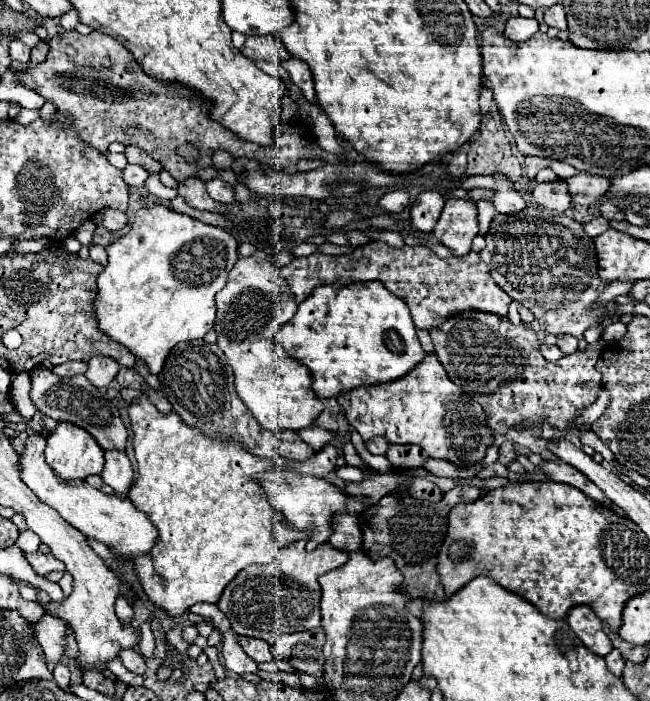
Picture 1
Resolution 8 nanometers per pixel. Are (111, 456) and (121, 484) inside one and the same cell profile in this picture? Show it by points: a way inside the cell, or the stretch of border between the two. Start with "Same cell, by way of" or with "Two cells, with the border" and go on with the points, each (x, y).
Same cell, by way of (118, 481)

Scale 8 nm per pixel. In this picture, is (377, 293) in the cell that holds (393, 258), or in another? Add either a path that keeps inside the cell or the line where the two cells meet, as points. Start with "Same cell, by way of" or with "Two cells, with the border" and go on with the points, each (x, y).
Two cells, with the border (324, 285), (334, 284), (335, 282), (339, 284), (352, 284), (358, 281), (381, 281), (390, 293), (403, 299), (408, 304), (417, 329)

